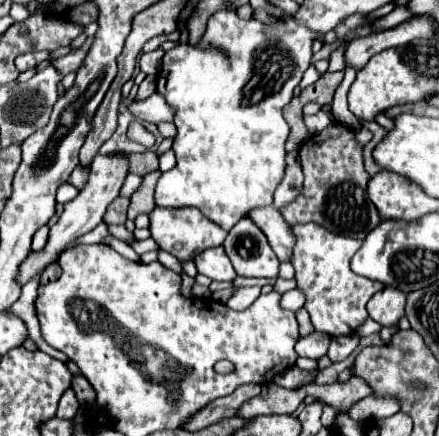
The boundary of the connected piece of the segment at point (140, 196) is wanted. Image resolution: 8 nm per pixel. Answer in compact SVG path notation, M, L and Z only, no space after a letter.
M159 170L143 176L143 184L141 188L131 196L131 206L129 206L129 220L135 220L139 214L151 214L155 208L153 202L153 188L157 178L161 176Z

